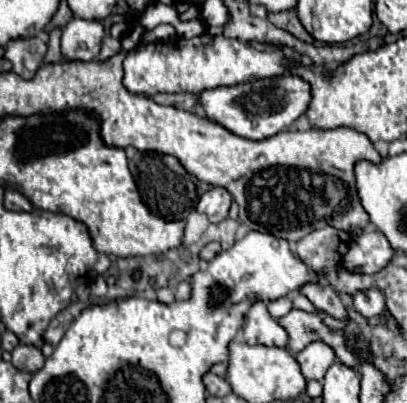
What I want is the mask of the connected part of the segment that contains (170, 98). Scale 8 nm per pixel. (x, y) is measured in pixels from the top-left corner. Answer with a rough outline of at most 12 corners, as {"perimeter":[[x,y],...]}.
{"perimeter":[[154,94],[158,104],[192,110],[198,104],[196,94]]}

